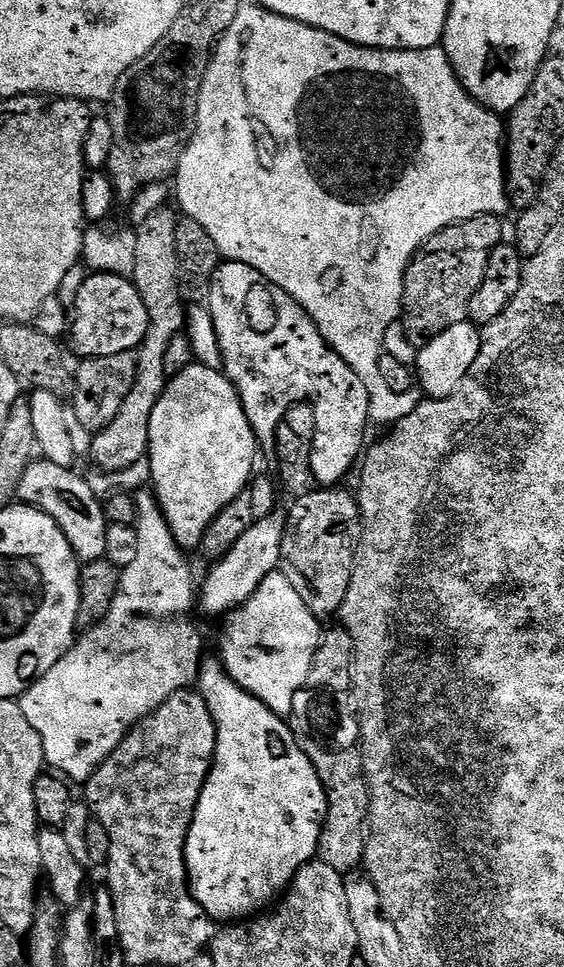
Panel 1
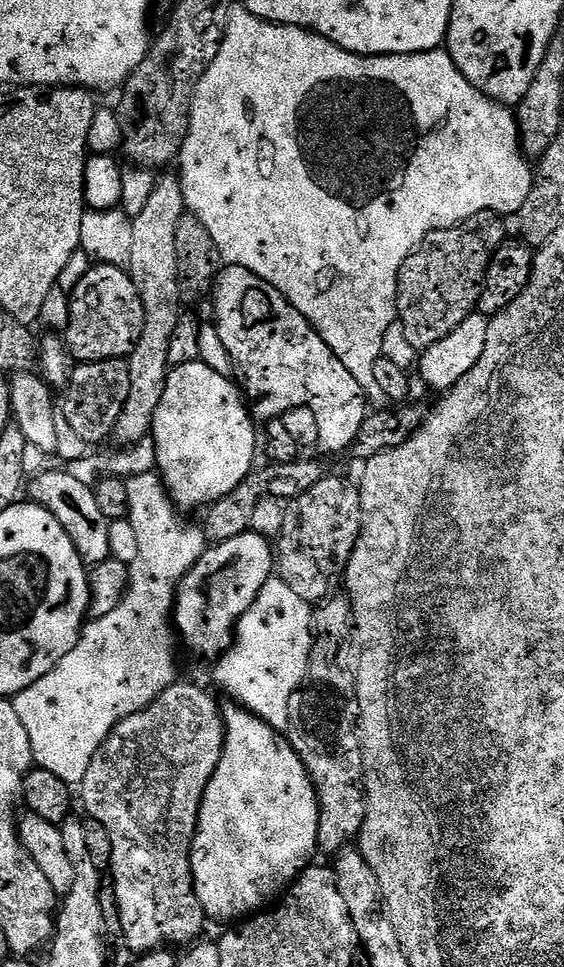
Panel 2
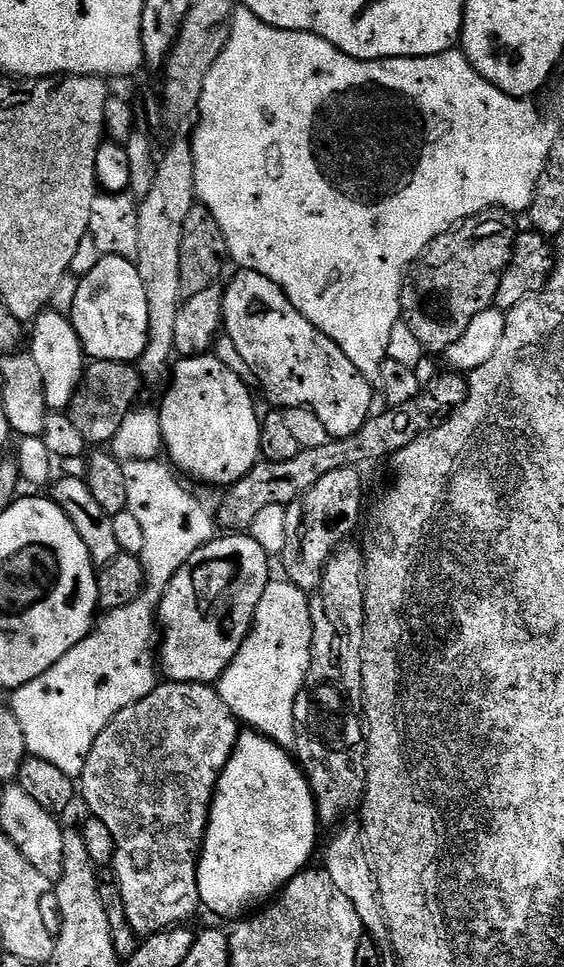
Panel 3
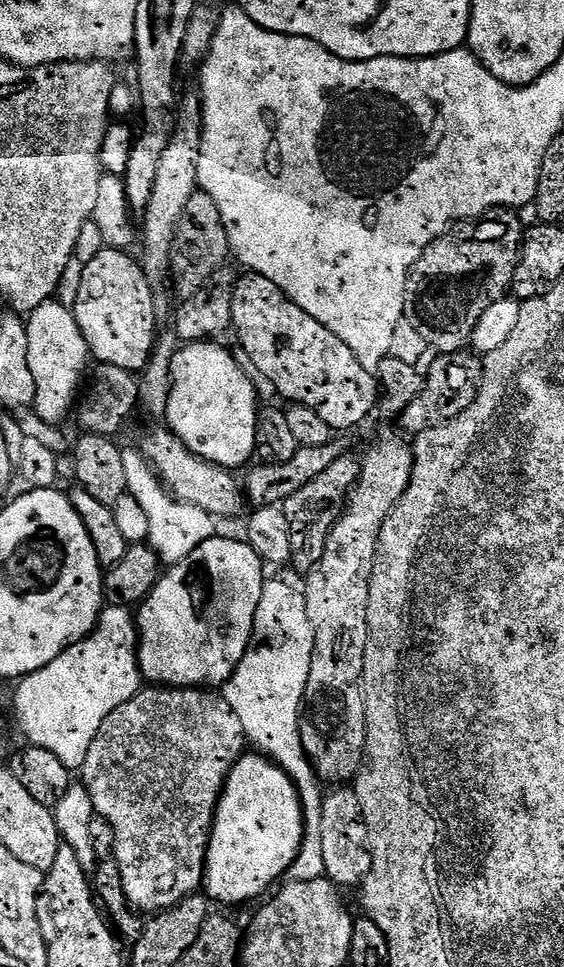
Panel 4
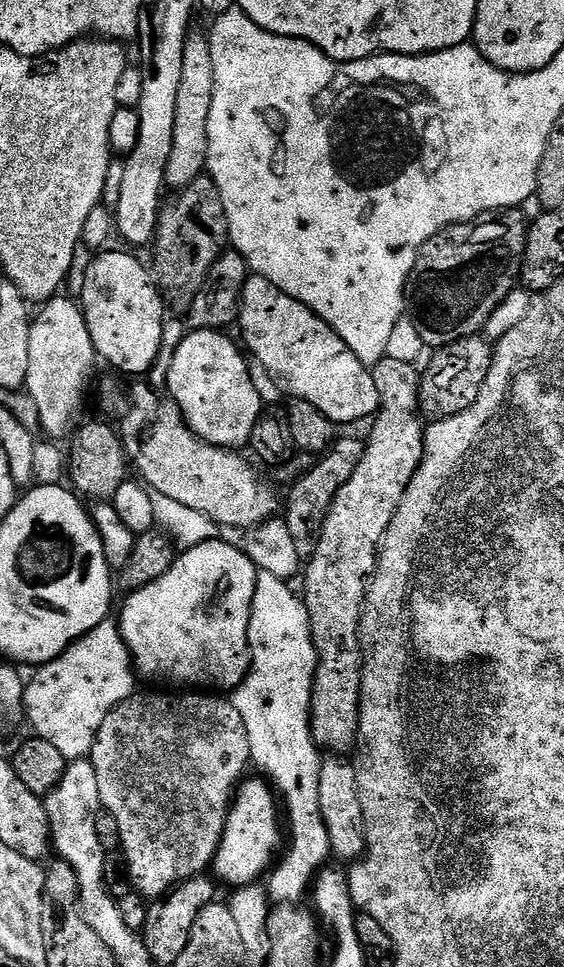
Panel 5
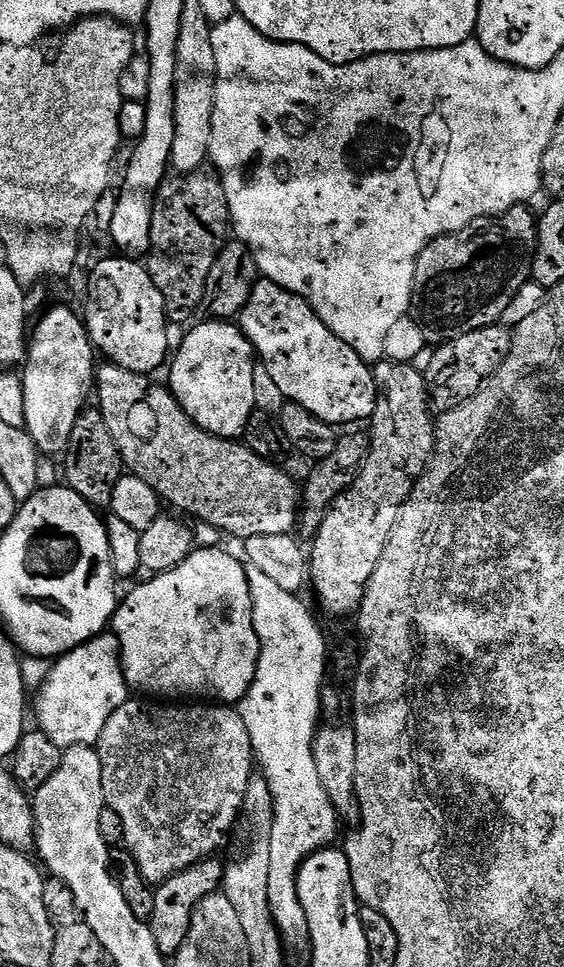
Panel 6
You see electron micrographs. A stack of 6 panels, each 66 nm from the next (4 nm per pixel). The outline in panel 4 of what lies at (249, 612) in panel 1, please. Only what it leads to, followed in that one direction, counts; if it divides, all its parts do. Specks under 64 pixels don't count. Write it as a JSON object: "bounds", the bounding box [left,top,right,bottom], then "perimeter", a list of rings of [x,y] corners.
{"bounds":[222,579,324,880],"perimeter":[[[269,579],[262,590],[262,598],[258,602],[256,611],[256,623],[252,626],[252,642],[248,652],[237,666],[236,673],[223,685],[222,695],[224,701],[234,710],[238,716],[238,722],[242,722],[242,730],[249,741],[257,744],[259,751],[267,759],[280,765],[280,768],[294,782],[296,791],[300,794],[300,805],[304,808],[304,845],[300,848],[298,858],[294,858],[290,873],[292,880],[318,880],[324,876],[324,863],[322,862],[322,830],[320,819],[322,818],[322,802],[324,796],[320,787],[313,764],[306,757],[303,744],[300,741],[300,718],[307,680],[310,678],[310,666],[312,665],[313,651],[310,647],[312,639],[312,627],[308,622],[306,606],[303,595],[296,592],[288,584],[280,580]]]}

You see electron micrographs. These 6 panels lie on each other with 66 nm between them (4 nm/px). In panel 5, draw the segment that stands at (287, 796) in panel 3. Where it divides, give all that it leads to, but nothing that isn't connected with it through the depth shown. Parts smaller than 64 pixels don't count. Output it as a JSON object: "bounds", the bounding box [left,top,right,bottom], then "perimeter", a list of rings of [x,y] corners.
{"bounds":[211,779,282,890],"perimeter":[[[245,779],[236,789],[226,830],[216,851],[216,859],[212,861],[211,871],[215,879],[221,885],[229,884],[232,890],[257,883],[273,867],[282,848],[282,812],[278,807],[278,796],[267,779],[259,779]]]}

